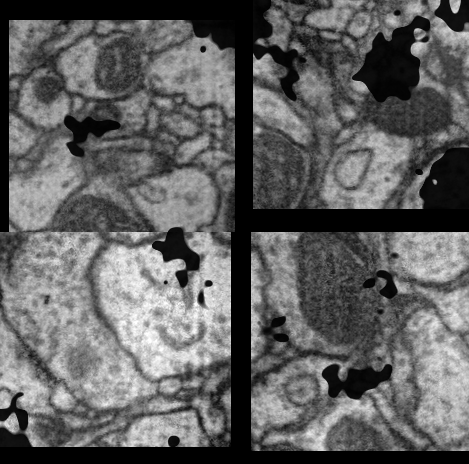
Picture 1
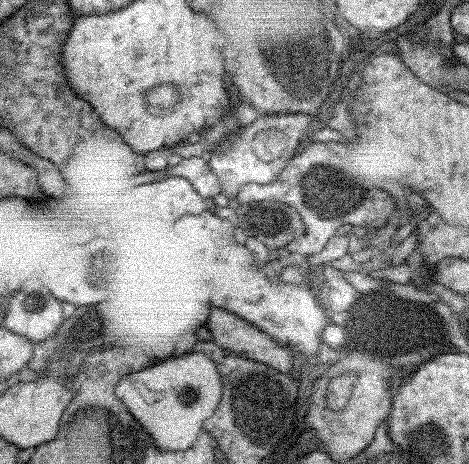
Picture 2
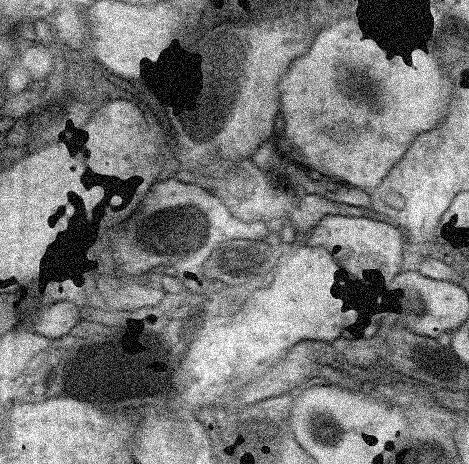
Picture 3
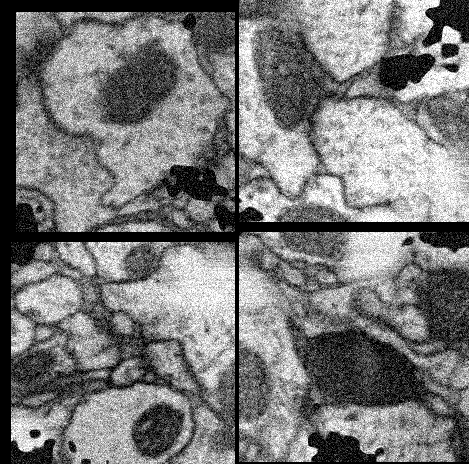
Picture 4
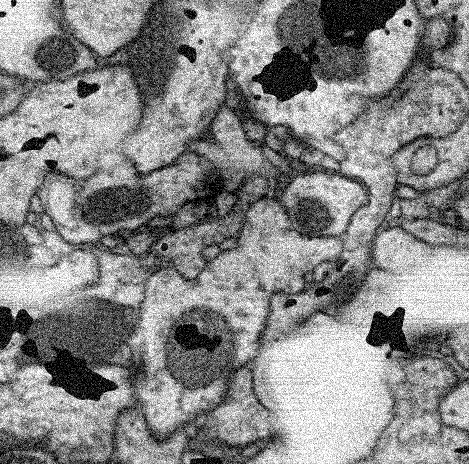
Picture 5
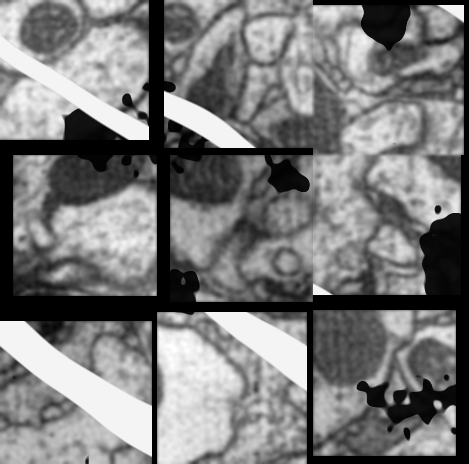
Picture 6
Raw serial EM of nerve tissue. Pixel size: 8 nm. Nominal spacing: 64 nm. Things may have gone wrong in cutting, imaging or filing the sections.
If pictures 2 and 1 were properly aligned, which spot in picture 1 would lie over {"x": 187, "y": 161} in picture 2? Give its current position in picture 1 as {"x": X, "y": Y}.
{"x": 199, "y": 394}

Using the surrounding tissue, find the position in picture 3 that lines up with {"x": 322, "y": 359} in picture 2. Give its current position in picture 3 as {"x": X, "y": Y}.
{"x": 194, "y": 400}

